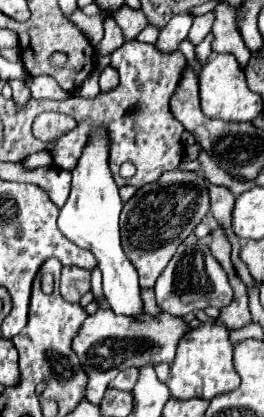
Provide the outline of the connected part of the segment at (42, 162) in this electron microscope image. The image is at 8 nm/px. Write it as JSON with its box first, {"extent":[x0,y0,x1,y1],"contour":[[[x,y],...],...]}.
{"extent":[22,151,53,169],"contour":[[[39,151],[25,158],[22,165],[24,165],[24,169],[38,169],[38,167],[47,166],[46,162],[53,163],[52,155],[48,151]]]}

